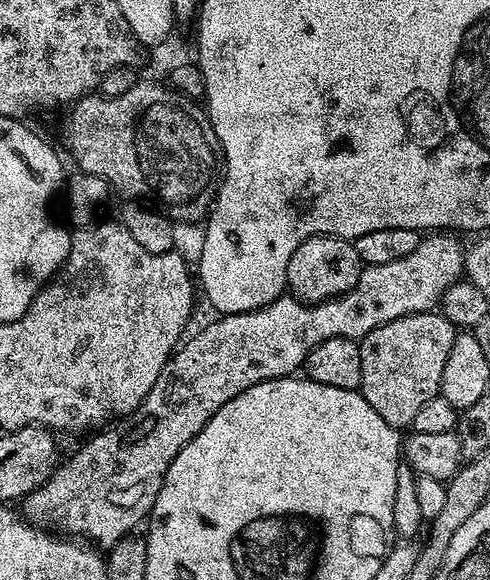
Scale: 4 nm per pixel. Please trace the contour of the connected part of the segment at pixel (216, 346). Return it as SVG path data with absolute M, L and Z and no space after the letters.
M454 234L427 236L430 236L427 240L426 237L419 239L418 248L404 258L384 262L384 266L365 265L356 286L342 296L333 296L331 300L322 300L318 304L303 304L293 296L283 294L267 308L257 308L255 312L241 312L235 316L222 314L214 318L218 320L200 329L171 355L164 370L160 370L160 378L156 378L156 386L148 390L144 402L135 412L103 427L94 434L99 436L92 437L67 460L65 457L36 491L29 492L21 501L21 515L31 524L49 526L55 533L93 542L99 549L113 548L123 537L131 535L141 520L143 523L149 517L168 466L172 466L176 454L180 454L180 450L188 446L188 442L192 442L200 430L204 430L212 414L216 414L224 402L236 398L236 394L244 394L244 390L262 380L279 380L281 376L295 375L305 365L308 354L312 354L312 350L316 350L316 346L328 338L348 338L361 342L367 334L376 330L376 326L384 326L384 322L437 309L442 295L456 281L463 279L467 249L464 244L462 248L457 240L459 237Z

